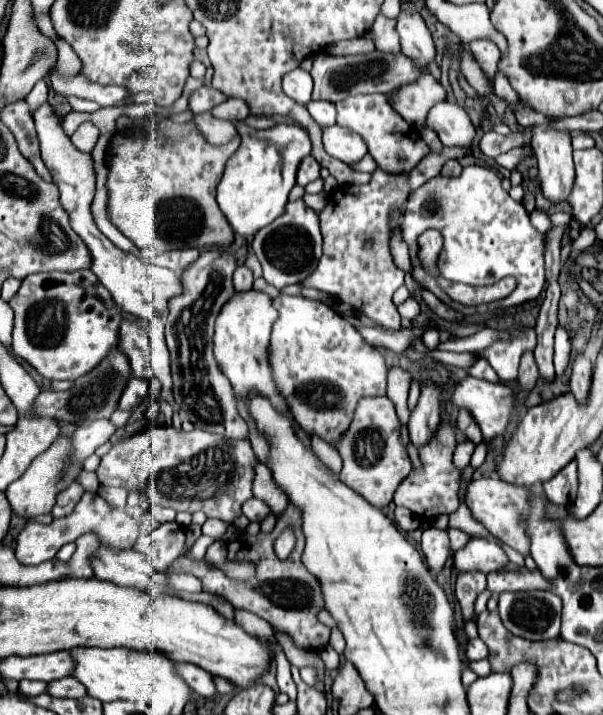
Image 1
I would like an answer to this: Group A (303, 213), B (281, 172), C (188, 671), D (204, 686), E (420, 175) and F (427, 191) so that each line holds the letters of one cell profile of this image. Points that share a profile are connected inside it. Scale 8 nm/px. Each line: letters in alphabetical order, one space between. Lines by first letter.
A
B
C D
E
F

